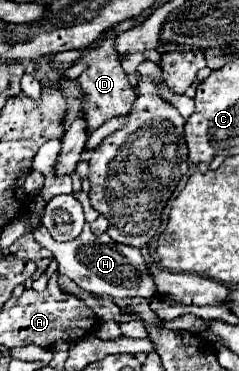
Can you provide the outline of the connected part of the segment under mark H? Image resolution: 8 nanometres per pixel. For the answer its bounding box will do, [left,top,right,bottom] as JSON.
[34,225,156,299]

